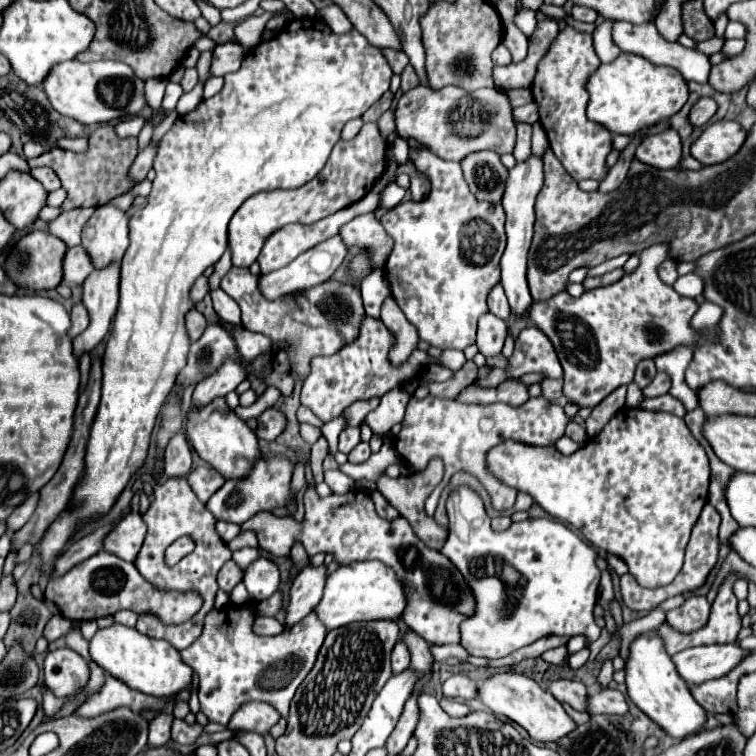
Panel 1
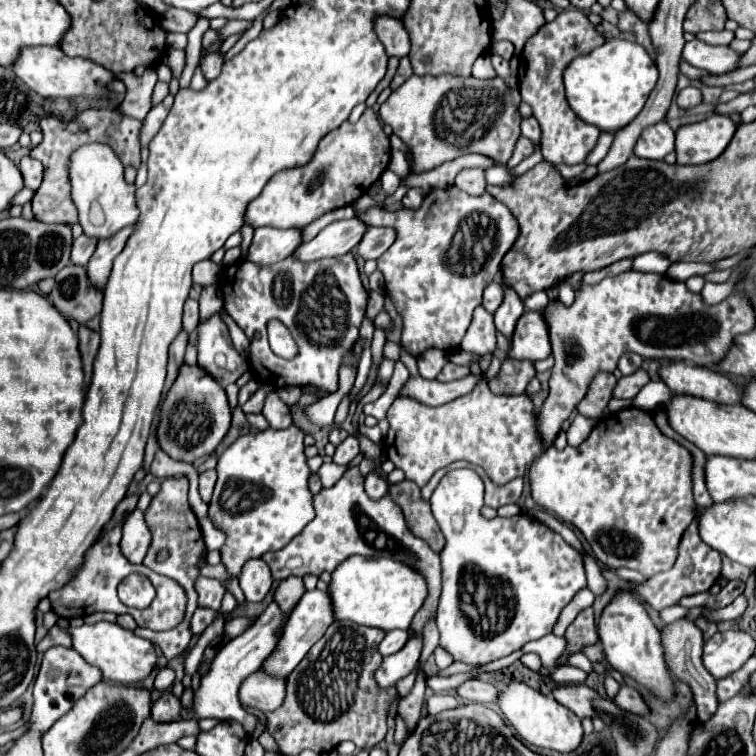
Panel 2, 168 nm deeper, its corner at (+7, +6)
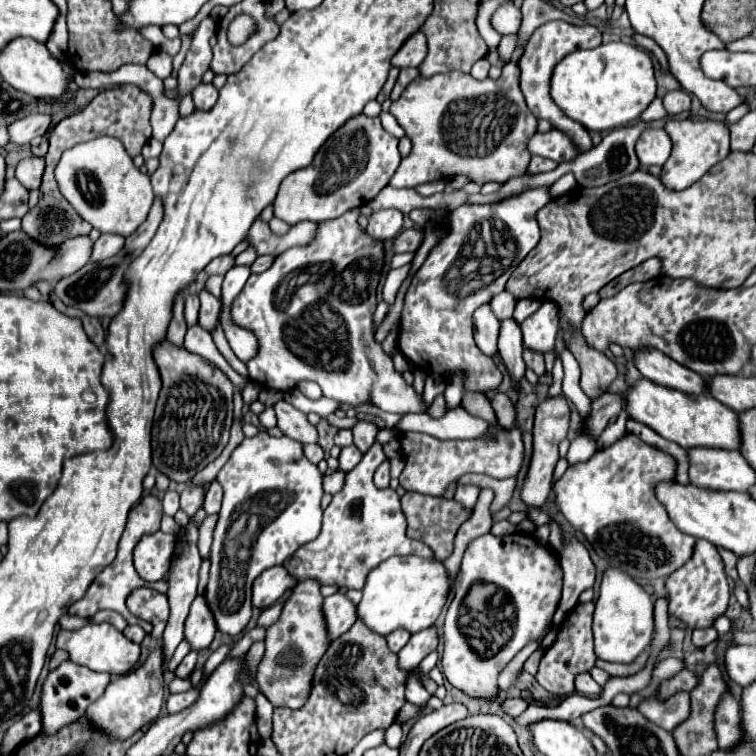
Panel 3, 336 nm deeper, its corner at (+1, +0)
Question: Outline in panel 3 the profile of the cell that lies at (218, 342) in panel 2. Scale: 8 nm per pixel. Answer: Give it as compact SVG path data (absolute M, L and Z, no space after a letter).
M202 289L202 291L200 291L198 323L200 323L204 329L212 331L212 327L214 327L214 323L216 323L216 319L218 319L218 311L220 311L220 301L218 301L212 293L208 293L206 289Z

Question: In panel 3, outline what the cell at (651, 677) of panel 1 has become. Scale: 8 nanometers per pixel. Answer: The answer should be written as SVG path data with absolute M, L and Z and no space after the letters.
M608 567L602 575L600 595L596 599L594 623L592 623L596 657L610 663L634 661L652 641L652 633L654 633L652 609L654 609L654 601L630 575L626 575L616 567Z

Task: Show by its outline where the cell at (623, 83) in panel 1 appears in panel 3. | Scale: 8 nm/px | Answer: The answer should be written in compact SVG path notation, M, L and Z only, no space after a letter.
M602 43L594 49L574 51L554 67L550 77L552 101L564 111L566 117L584 125L590 131L608 131L636 121L638 115L646 109L646 105L654 99L654 95L656 95L656 79L648 53L626 43L606 43L606 45Z

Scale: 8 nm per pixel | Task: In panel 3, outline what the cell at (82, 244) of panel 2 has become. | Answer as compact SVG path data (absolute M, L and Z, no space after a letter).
M100 235L100 239L94 243L90 261L102 261L114 257L124 247L124 241L126 239L122 235Z

